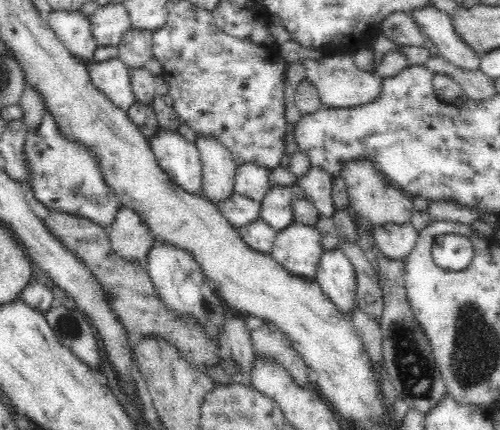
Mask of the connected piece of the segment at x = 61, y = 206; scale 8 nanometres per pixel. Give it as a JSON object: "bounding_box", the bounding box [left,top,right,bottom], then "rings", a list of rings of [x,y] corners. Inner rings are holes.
{"bounding_box":[23,103,121,229],"rings":[[[43,103],[43,114],[41,120],[35,129],[28,129],[25,133],[25,143],[23,143],[23,156],[26,165],[29,167],[31,181],[28,182],[28,188],[33,191],[33,196],[39,203],[42,203],[50,211],[59,211],[73,216],[84,217],[93,220],[93,223],[102,225],[105,229],[113,223],[115,213],[121,205],[118,195],[105,183],[104,175],[101,175],[101,165],[97,160],[97,155],[84,144],[73,141],[65,135],[57,125],[54,115],[46,108]]]}

